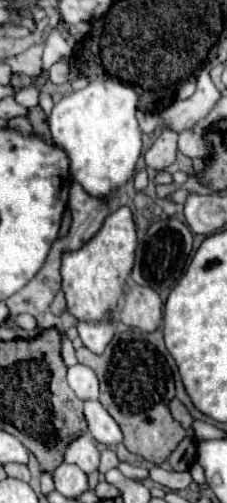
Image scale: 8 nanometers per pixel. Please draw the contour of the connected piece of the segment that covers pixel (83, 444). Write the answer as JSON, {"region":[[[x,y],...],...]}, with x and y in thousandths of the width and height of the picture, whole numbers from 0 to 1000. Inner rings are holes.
{"region":[[[357,861],[348,869],[330,869],[295,885],[295,893],[286,893],[286,920],[330,920],[374,940],[427,936],[427,928],[436,928],[436,897],[427,897],[410,873],[392,869],[392,861]]]}

